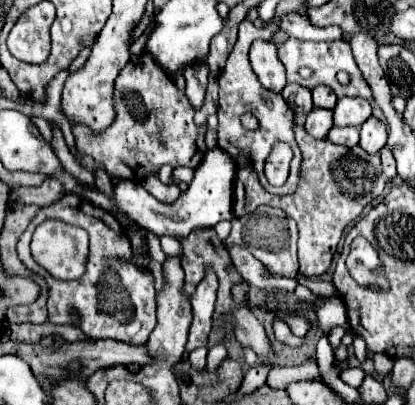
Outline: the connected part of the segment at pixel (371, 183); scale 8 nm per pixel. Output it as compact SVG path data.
M302 120L296 122L296 142L302 150L302 168L300 168L300 186L292 196L274 196L266 192L258 176L250 166L244 166L236 172L234 184L234 216L244 216L254 212L256 206L266 204L282 208L298 224L298 262L302 276L320 276L330 268L336 246L342 238L342 232L352 224L364 210L366 204L376 200L386 186L378 154L368 154L360 146L344 148L336 146L330 140L316 140L308 136L302 128Z

